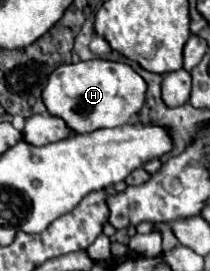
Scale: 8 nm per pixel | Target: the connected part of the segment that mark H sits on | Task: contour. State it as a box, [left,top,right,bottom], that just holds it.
[42,59,146,133]

